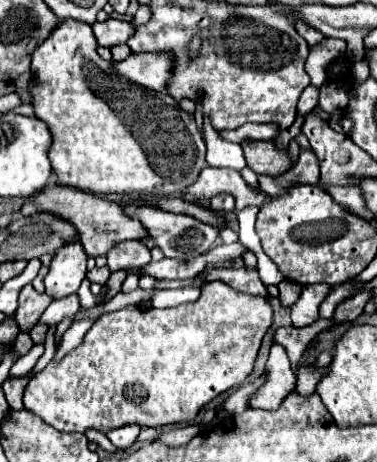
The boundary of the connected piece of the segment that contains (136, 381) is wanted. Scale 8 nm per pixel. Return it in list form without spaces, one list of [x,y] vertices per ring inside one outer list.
[[[211,281],[211,283],[203,283],[201,285],[201,297],[193,303],[183,303],[177,307],[169,307],[169,309],[141,309],[137,305],[127,305],[119,311],[101,315],[91,329],[85,333],[83,341],[79,347],[75,347],[71,353],[67,353],[59,363],[49,363],[41,373],[37,373],[25,387],[25,395],[23,395],[23,405],[29,413],[39,415],[47,425],[55,427],[57,431],[63,433],[87,433],[87,429],[97,429],[101,433],[109,433],[111,429],[123,427],[123,425],[139,425],[139,427],[163,427],[163,425],[171,425],[171,423],[183,423],[183,421],[193,421],[199,413],[199,409],[209,403],[211,399],[215,399],[217,395],[221,395],[223,391],[237,387],[245,381],[245,377],[251,373],[257,351],[261,347],[261,339],[267,333],[267,329],[273,323],[273,309],[269,305],[267,299],[261,297],[253,297],[247,293],[239,293],[235,289],[231,289],[227,283],[223,281]]]

